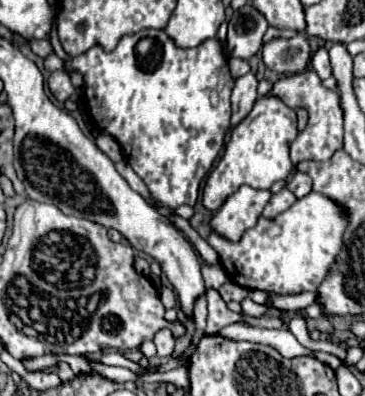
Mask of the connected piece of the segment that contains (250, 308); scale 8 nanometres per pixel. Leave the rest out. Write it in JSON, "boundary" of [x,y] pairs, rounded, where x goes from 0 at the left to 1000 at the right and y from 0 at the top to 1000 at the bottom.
{"boundary":[[[677,750],[677,755],[666,755],[660,775],[666,775],[666,790],[671,790],[671,795],[682,795],[682,801],[715,801],[715,795],[726,795],[726,785],[732,785],[732,775],[726,775],[726,770],[693,765],[682,750]]]}

